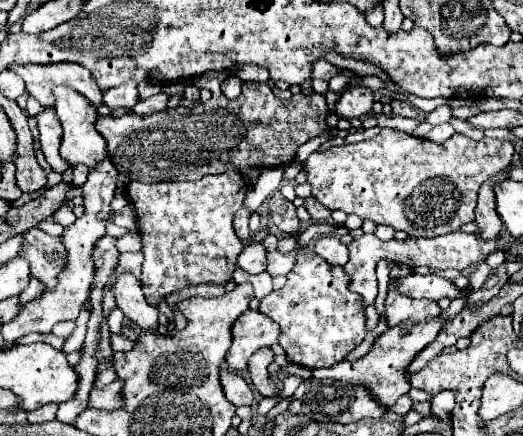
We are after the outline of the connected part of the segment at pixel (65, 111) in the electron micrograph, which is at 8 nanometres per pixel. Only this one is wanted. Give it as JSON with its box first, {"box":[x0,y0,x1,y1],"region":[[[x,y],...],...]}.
{"box":[53,86,107,168],"region":[[[57,86],[53,90],[55,94],[55,104],[53,110],[57,114],[57,118],[61,120],[63,126],[63,142],[61,142],[61,154],[65,160],[69,160],[73,166],[75,164],[85,164],[89,168],[93,168],[97,162],[101,162],[107,154],[107,144],[105,138],[95,130],[95,122],[97,122],[97,108],[83,98],[83,94],[67,88],[67,86]]]}

